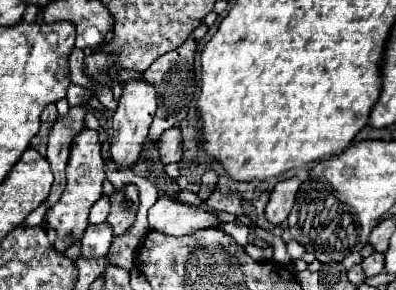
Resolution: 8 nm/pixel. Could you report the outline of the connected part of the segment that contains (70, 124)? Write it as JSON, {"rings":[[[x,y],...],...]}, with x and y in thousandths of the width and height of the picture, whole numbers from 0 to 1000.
{"rings":[[[179,369],[169,397],[149,397],[124,452],[124,493],[119,493],[119,555],[129,562],[129,590],[139,603],[124,686],[114,693],[124,714],[134,714],[159,652],[164,652],[164,569],[174,555],[179,493],[215,445],[215,376],[210,369]]]}

